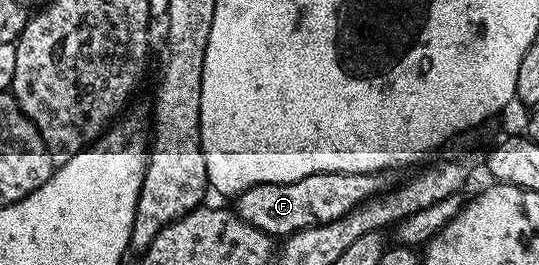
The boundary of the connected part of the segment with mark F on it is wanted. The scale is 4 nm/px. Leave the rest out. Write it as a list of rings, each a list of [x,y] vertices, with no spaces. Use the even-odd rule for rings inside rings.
[[[326,172],[314,176],[302,176],[302,180],[286,184],[258,184],[235,195],[234,209],[238,217],[246,220],[246,224],[254,224],[254,228],[273,236],[287,236],[299,230],[314,228],[318,224],[330,224],[346,216],[364,202],[369,202],[376,195],[385,193],[390,186],[388,177],[389,175],[384,172],[375,174]]]

